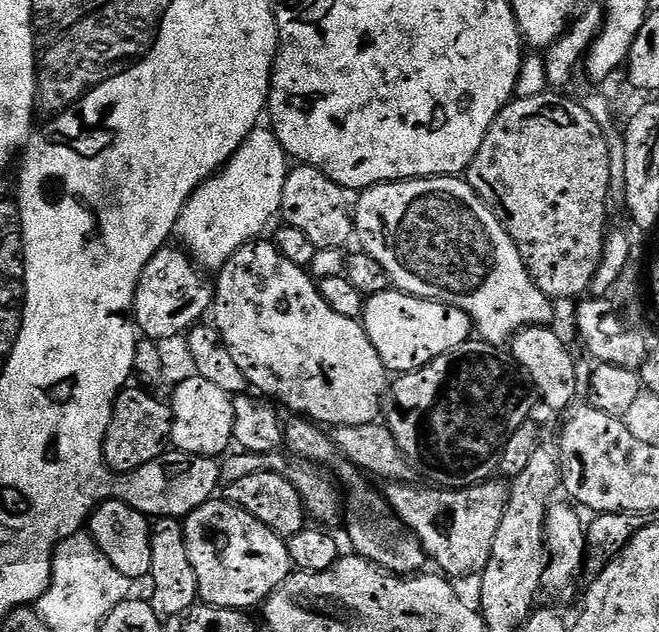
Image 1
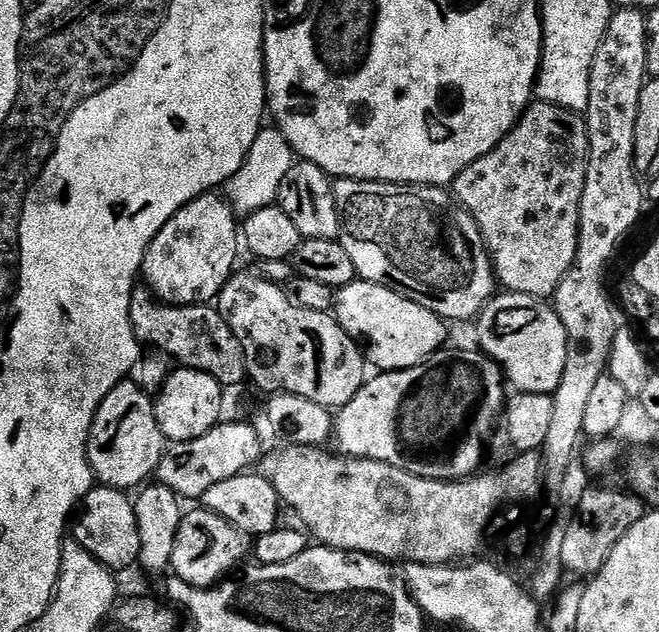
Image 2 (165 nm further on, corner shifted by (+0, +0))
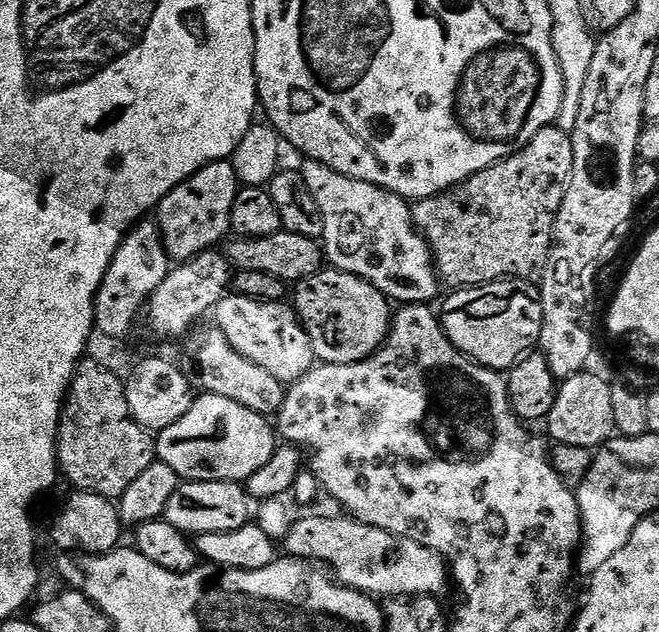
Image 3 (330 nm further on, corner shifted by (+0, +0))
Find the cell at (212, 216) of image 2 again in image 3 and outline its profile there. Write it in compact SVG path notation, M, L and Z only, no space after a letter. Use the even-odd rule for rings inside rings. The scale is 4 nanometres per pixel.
M231 159L207 164L186 182L182 182L155 209L154 220L164 239L164 248L172 262L194 259L203 252L211 252L223 245L232 232L230 210L234 210L234 198L242 185L236 179ZM221 243L221 244L220 244ZM220 244L220 245L218 245Z

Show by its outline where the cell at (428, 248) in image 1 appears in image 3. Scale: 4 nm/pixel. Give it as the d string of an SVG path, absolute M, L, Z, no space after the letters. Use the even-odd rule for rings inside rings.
M305 159L303 163L306 186L322 210L322 247L327 263L333 269L361 276L389 301L397 300L397 305L431 305L438 285L436 261L412 221L409 201L377 184L346 178L317 160Z

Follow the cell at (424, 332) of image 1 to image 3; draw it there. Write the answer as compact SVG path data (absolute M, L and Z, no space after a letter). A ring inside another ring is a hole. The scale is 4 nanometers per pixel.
M321 270L312 276L299 281L294 288L296 301L294 307L296 315L312 343L312 349L317 361L325 364L353 364L365 360L373 352L379 352L380 346L388 336L388 329L392 326L393 309L390 307L388 297L383 296L379 290L368 284L361 276L339 270Z

